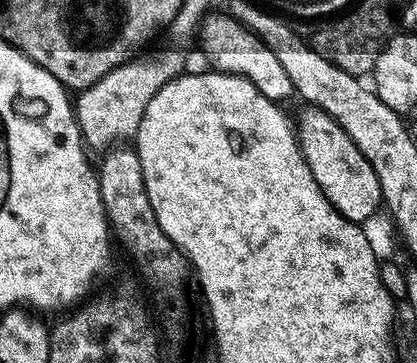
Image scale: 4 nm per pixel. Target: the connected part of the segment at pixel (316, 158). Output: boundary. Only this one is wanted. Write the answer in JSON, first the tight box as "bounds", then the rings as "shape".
{"bounds":[298,111,383,224],"shape":[[[317,111],[311,121],[304,121],[298,126],[298,139],[303,157],[314,174],[315,181],[343,217],[354,223],[364,224],[383,203],[381,183],[374,168],[355,146],[353,139],[325,112]]]}

